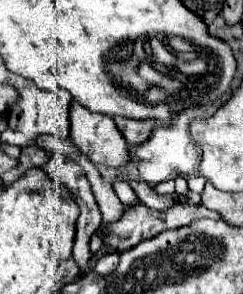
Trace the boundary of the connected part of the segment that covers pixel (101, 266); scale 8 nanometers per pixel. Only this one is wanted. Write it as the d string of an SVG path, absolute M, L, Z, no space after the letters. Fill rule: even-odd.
M108 252L108 254L102 254L102 256L100 256L100 260L96 262L94 270L96 270L98 274L112 274L112 272L116 270L118 262L120 262L120 254L118 254L118 252Z

